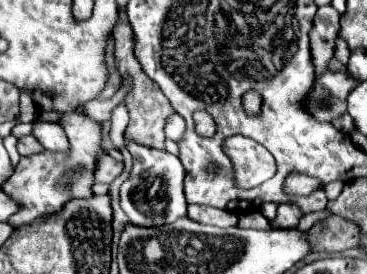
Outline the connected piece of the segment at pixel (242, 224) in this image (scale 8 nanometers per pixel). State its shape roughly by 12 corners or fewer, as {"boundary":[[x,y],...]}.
{"boundary":[[261,212],[239,216],[239,228],[271,230],[269,220]]}

